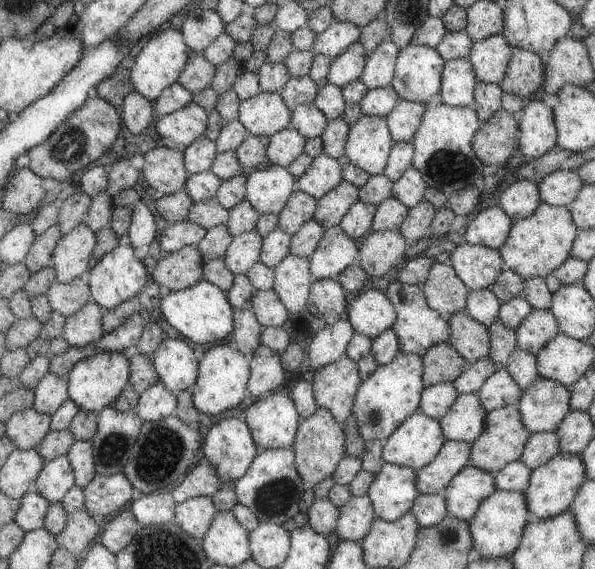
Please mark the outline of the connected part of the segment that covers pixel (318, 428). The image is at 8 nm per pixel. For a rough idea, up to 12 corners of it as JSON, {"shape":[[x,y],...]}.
{"shape":[[324,408],[300,417],[293,464],[304,482],[331,477],[345,456],[341,424]]}

